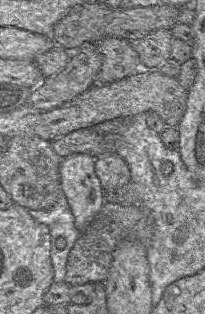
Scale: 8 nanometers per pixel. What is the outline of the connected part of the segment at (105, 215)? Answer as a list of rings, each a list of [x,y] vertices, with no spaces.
[[[105,202],[91,223],[80,234],[68,256],[64,282],[75,286],[89,282],[105,282],[113,253],[124,240],[138,240],[146,248],[154,234],[154,219],[141,205],[121,205]]]

